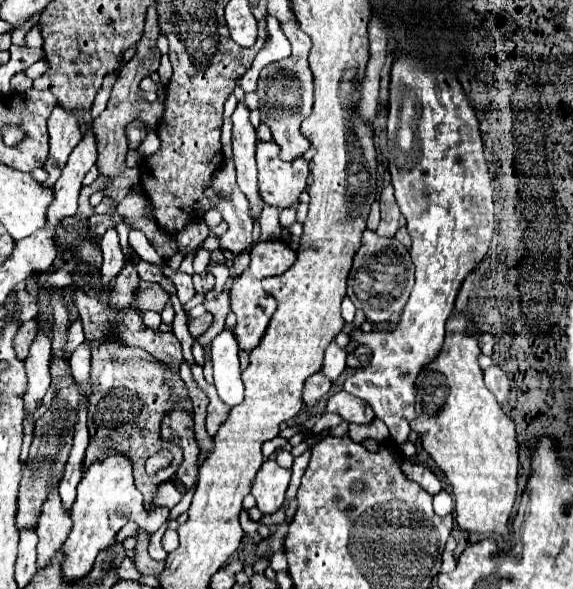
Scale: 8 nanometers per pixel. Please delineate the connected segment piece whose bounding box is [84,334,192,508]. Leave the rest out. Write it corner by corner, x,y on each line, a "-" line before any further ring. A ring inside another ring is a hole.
114,334
106,336
96,348
92,348
92,408
88,408
88,430
92,432
92,440
84,464
92,464
104,458
108,448
116,448
128,454
134,466
136,486
144,496
144,506
148,508
156,486
164,480
170,480
182,462
182,448
176,444
164,444
160,440
160,420
176,406
192,412
188,390
180,376
164,372
164,368
160,368
160,364
156,364
156,360
152,360
152,356
142,348
126,346
-
160,448
170,450
174,460
168,468
162,470
164,474
148,476
144,464

